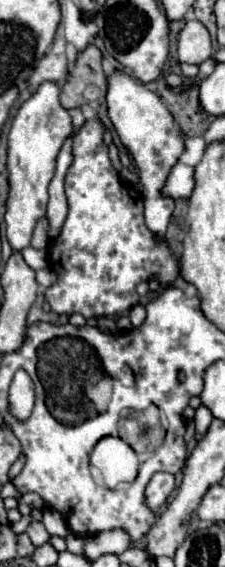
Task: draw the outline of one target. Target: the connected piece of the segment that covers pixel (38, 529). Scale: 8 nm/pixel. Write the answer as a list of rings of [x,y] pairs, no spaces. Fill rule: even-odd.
[[[32,520],[26,532],[28,532],[28,536],[30,536],[30,540],[32,540],[34,546],[42,546],[42,544],[46,544],[48,538],[50,538],[50,534],[48,534],[46,528],[44,528],[44,524],[38,522],[38,520]]]

